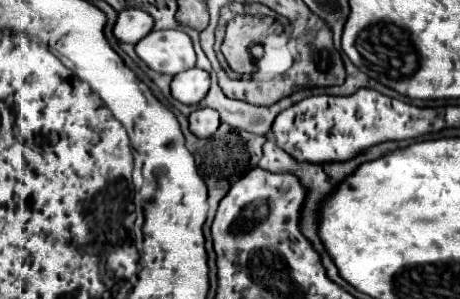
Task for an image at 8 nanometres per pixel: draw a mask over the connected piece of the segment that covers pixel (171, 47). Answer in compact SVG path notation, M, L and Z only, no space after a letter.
M177 29L151 31L135 43L139 59L157 73L177 75L195 65L195 51L187 33Z

